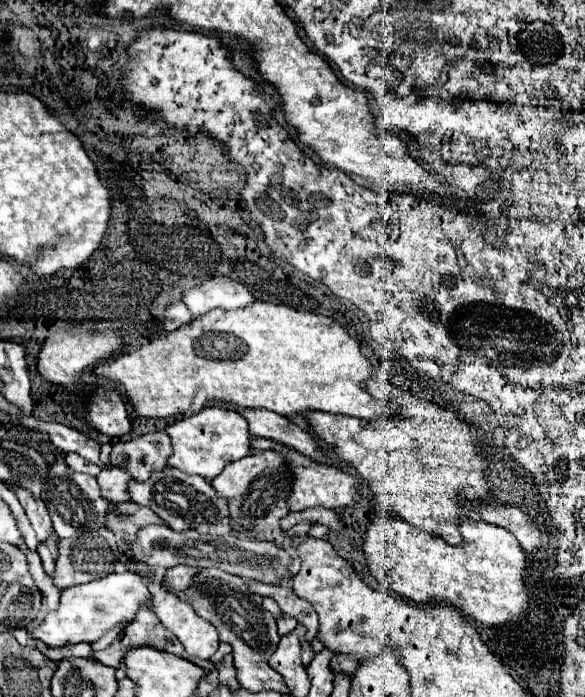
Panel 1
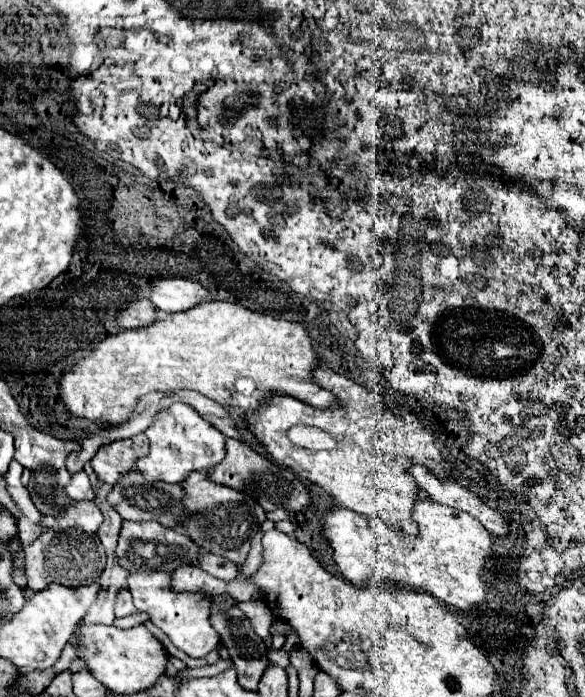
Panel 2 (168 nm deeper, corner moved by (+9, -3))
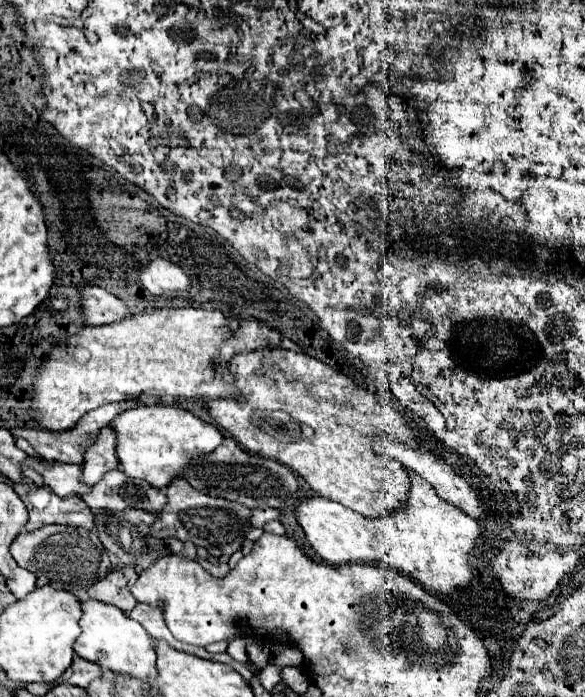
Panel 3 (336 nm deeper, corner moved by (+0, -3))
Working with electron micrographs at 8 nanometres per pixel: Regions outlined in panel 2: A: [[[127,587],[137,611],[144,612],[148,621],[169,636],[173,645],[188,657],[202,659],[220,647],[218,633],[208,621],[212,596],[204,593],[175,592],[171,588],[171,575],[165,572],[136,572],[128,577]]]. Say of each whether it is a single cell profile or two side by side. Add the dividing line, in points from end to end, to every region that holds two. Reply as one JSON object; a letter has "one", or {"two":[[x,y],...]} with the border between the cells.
{"A":"one"}

